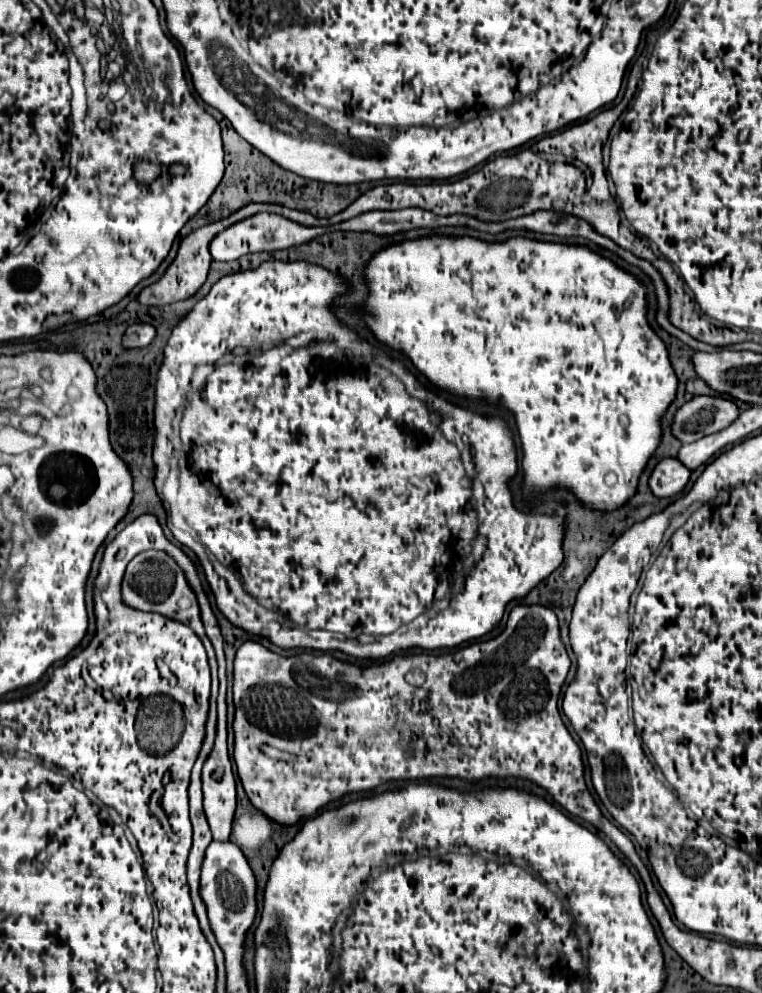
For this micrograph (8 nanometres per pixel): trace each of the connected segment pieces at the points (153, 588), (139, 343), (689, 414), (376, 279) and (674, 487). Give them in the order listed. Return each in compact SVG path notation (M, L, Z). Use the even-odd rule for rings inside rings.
M145 551L131 559L131 563L125 569L123 581L121 581L121 597L125 605L131 605L131 609L149 611L149 613L163 613L165 617L173 617L177 621L183 621L183 625L191 627L193 633L203 641L203 645L211 651L211 643L203 631L199 605L195 599L195 593L189 589L181 569L177 563L163 551Z
M135 323L125 329L121 345L123 349L141 349L141 347L147 347L153 337L155 337L155 327L147 323Z
M693 397L673 415L671 433L681 443L693 443L729 427L737 417L739 409L733 401L723 397Z
M423 237L415 241L403 241L389 245L381 253L373 255L365 267L365 279L369 283L369 297L365 299L365 309L361 315L381 343L403 351L413 361L413 365L437 387L455 395L487 399L489 403L495 401L515 413L519 437L523 443L523 483L527 497L525 501L529 505L539 505L535 497L541 491L557 485L573 491L585 507L599 511L615 511L627 503L631 495L635 495L639 475L661 439L659 419L675 399L677 389L677 375L669 363L665 343L651 331L647 323L645 289L641 283L637 283L637 279L587 247L543 243L527 237L513 237L505 243L485 243L471 237ZM623 415L627 417L627 423L621 421Z
M663 459L655 465L655 469L649 477L649 489L659 499L673 497L683 491L683 487L689 481L689 475L691 475L691 471L687 467L683 467L679 461Z

